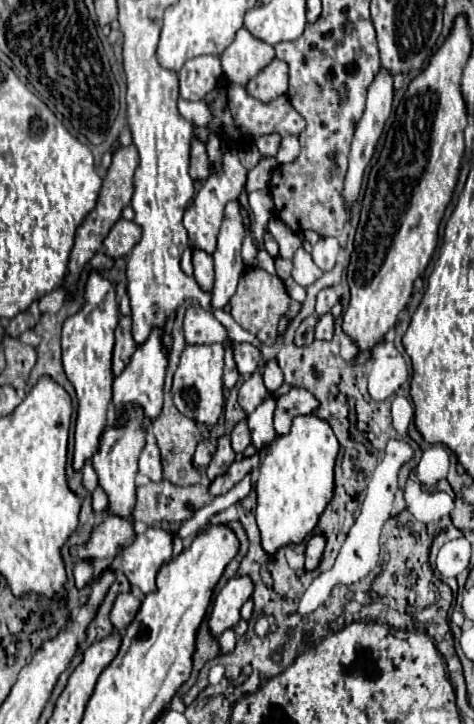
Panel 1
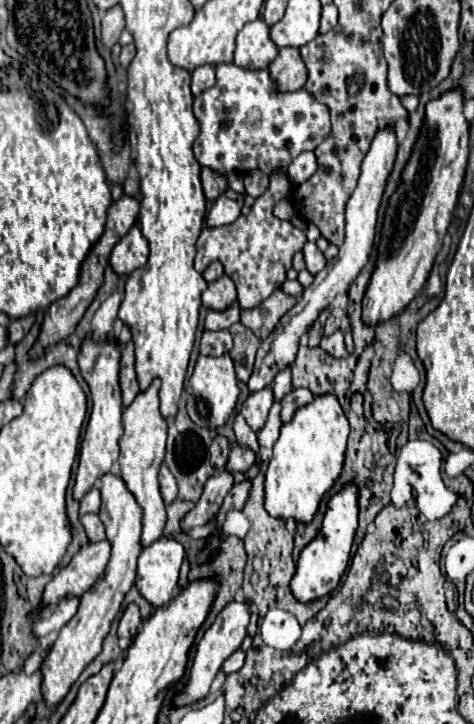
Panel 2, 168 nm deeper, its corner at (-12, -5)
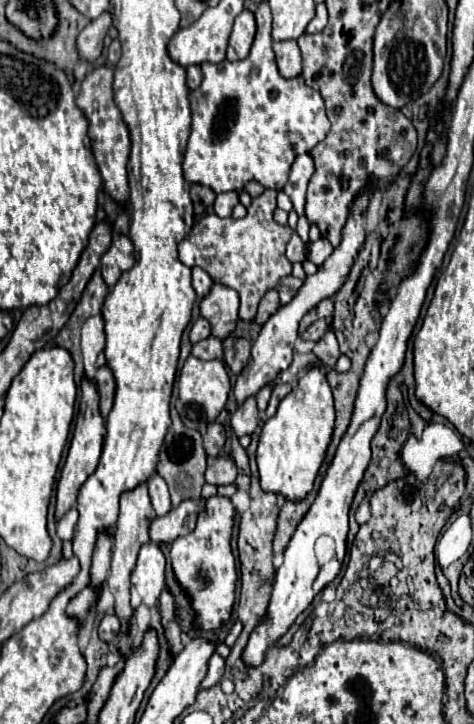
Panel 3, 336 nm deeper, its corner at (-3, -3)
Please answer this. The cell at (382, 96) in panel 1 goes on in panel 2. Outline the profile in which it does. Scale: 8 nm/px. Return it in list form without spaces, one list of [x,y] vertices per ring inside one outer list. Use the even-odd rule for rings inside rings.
[[[392,128],[380,130],[376,134],[376,138],[372,140],[372,146],[370,146],[370,150],[368,150],[368,154],[366,154],[366,158],[362,162],[362,174],[360,174],[358,186],[356,186],[354,194],[350,196],[350,200],[346,204],[346,240],[340,246],[338,256],[326,262],[326,266],[314,276],[314,282],[298,298],[296,306],[292,310],[288,310],[284,314],[284,318],[280,320],[280,324],[270,332],[270,336],[266,340],[262,340],[262,344],[258,348],[258,354],[256,354],[254,372],[252,372],[250,380],[248,380],[250,392],[258,392],[258,390],[270,386],[274,376],[294,362],[296,352],[298,352],[298,342],[310,330],[310,326],[314,324],[318,314],[338,294],[348,292],[352,280],[356,280],[356,276],[360,274],[364,264],[368,264],[370,254],[372,254],[372,246],[374,246],[374,236],[376,236],[378,208],[380,208],[380,202],[382,202],[386,180],[388,180],[388,176],[390,176],[390,172],[394,168],[394,160],[396,160],[396,136],[394,136],[394,130]]]

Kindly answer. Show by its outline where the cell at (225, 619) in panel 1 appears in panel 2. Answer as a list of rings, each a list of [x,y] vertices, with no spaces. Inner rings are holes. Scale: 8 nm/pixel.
[[[230,602],[218,616],[216,620],[212,622],[212,626],[204,632],[202,640],[198,642],[196,646],[196,654],[194,654],[194,660],[192,660],[192,668],[190,668],[190,680],[186,682],[186,686],[182,686],[174,696],[172,696],[172,706],[188,706],[188,704],[194,704],[198,700],[202,700],[208,690],[210,690],[210,684],[214,680],[214,676],[220,672],[224,660],[236,652],[246,636],[246,628],[248,628],[248,610],[246,610],[246,602]]]

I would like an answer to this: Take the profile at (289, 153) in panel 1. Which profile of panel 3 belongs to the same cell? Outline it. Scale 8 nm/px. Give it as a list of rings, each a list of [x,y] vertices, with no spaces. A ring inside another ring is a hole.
[[[301,154],[299,158],[295,158],[295,162],[289,170],[289,180],[283,188],[283,192],[293,202],[293,210],[299,216],[305,216],[305,190],[307,190],[307,182],[311,180],[313,172],[315,172],[313,158],[309,154]]]

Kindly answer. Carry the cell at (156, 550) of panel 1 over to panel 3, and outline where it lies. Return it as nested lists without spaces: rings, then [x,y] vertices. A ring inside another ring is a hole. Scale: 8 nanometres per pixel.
[[[147,542],[139,550],[137,566],[131,572],[131,606],[155,606],[165,586],[165,554],[157,542]]]

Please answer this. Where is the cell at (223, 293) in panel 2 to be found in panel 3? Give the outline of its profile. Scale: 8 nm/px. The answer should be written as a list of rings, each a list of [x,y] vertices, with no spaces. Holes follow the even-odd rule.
[[[213,284],[209,294],[199,300],[201,304],[201,316],[205,316],[211,322],[211,334],[217,338],[227,338],[227,334],[233,332],[237,322],[237,308],[239,308],[239,296],[235,290],[223,284]]]

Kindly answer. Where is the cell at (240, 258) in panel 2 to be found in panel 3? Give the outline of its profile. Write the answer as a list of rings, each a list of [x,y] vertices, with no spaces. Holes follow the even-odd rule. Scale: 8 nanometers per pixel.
[[[265,190],[261,196],[253,198],[243,220],[207,214],[179,244],[179,260],[185,266],[199,266],[213,278],[213,282],[221,282],[237,290],[241,298],[239,316],[245,322],[251,322],[251,318],[255,318],[255,310],[263,294],[271,288],[277,288],[279,280],[291,274],[291,262],[285,258],[285,246],[293,230],[289,226],[279,226],[273,220],[273,210],[277,208],[275,198],[275,190]]]

